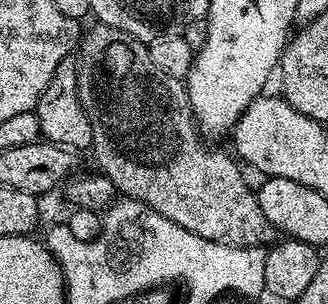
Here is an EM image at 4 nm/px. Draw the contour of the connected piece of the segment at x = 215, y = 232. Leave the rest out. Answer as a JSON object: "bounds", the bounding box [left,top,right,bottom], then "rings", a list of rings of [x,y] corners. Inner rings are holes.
{"bounds":[75,22,275,248],"rings":[[[100,22],[94,25],[94,28],[84,29],[75,49],[75,59],[77,93],[93,127],[91,153],[97,159],[96,167],[101,175],[111,181],[122,197],[151,206],[151,210],[163,214],[163,218],[171,218],[171,222],[183,226],[183,230],[199,234],[199,238],[236,248],[272,245],[275,230],[271,222],[263,218],[263,210],[259,210],[256,191],[245,185],[242,165],[228,151],[212,152],[204,144],[206,141],[193,118],[184,83],[163,74],[163,70],[151,62],[146,41],[137,40]]]}

